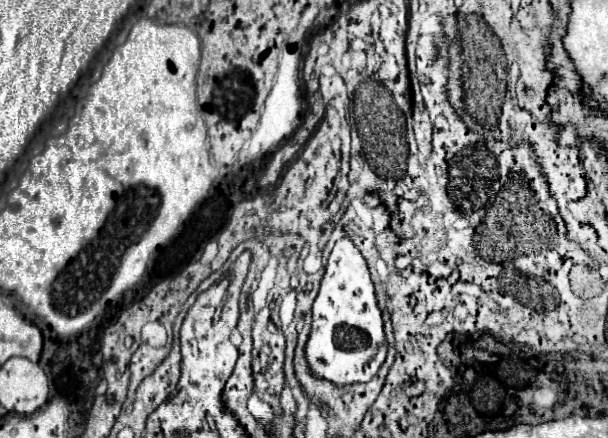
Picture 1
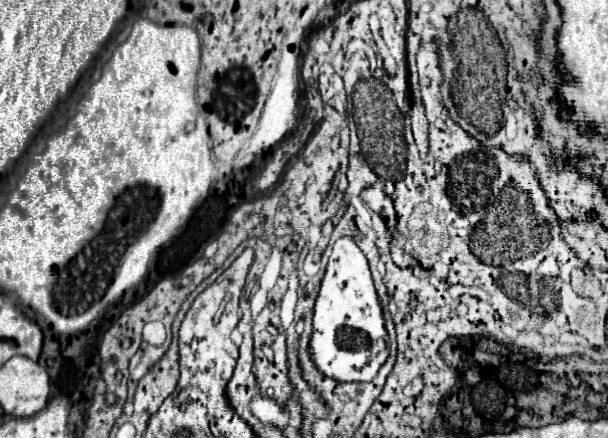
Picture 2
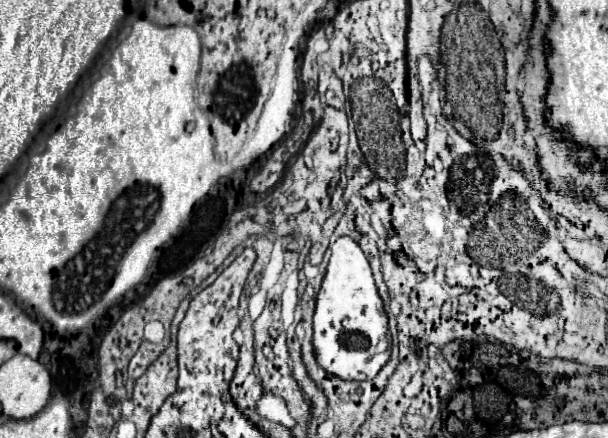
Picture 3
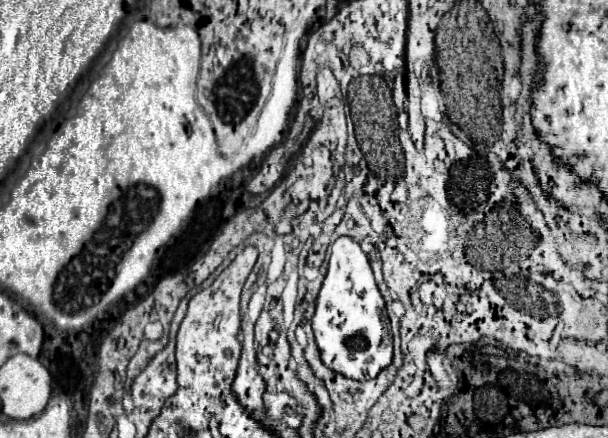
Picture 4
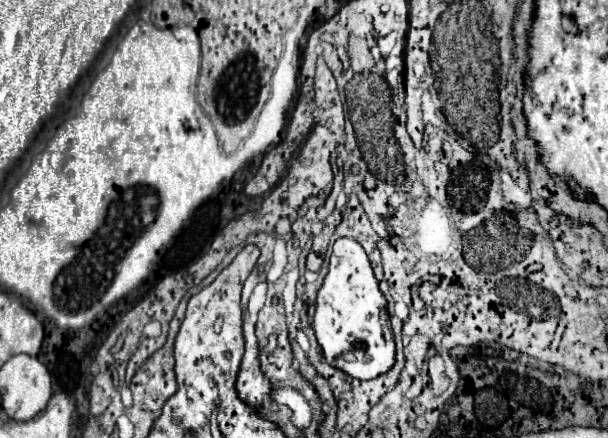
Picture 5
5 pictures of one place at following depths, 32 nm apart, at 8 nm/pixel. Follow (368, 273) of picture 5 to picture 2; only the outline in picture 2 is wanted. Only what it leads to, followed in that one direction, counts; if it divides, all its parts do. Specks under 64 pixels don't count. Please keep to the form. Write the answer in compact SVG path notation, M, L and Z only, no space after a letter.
M336 240L314 304L314 326L308 344L314 366L336 382L372 380L388 358L388 336L368 260L354 240Z

